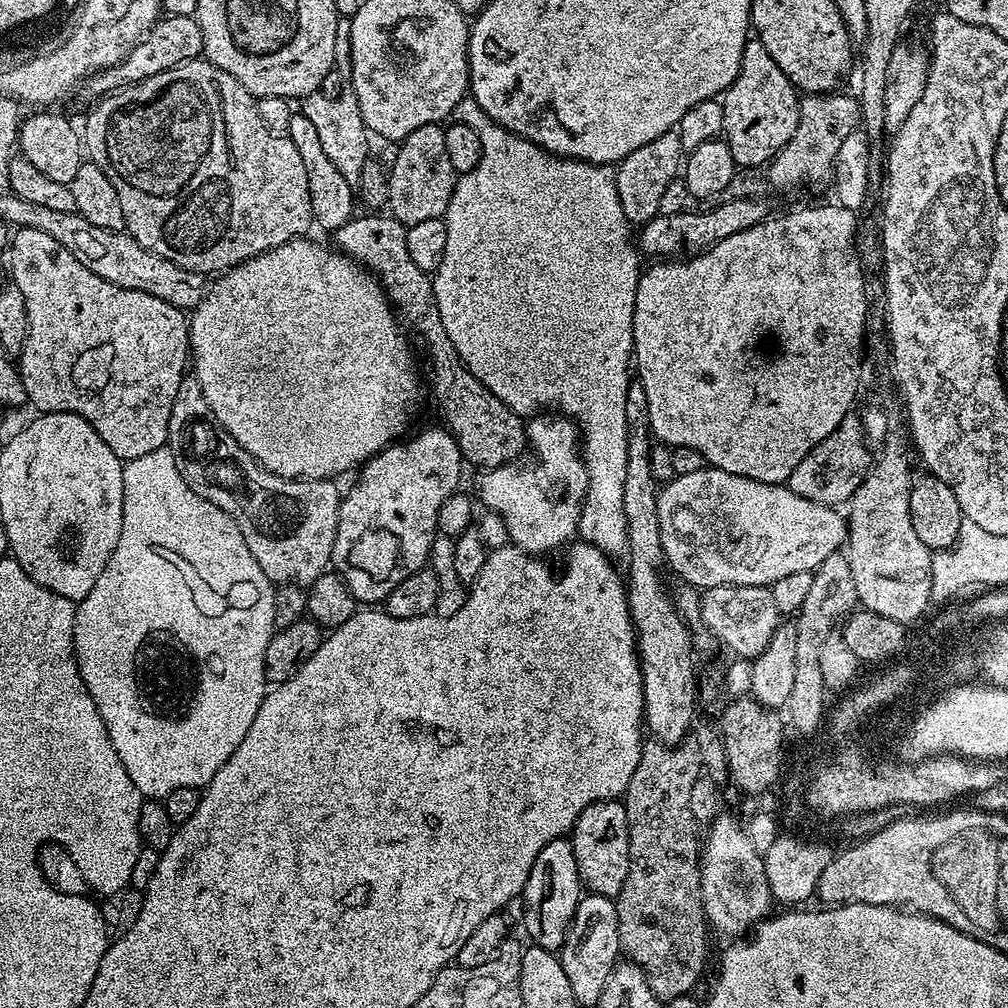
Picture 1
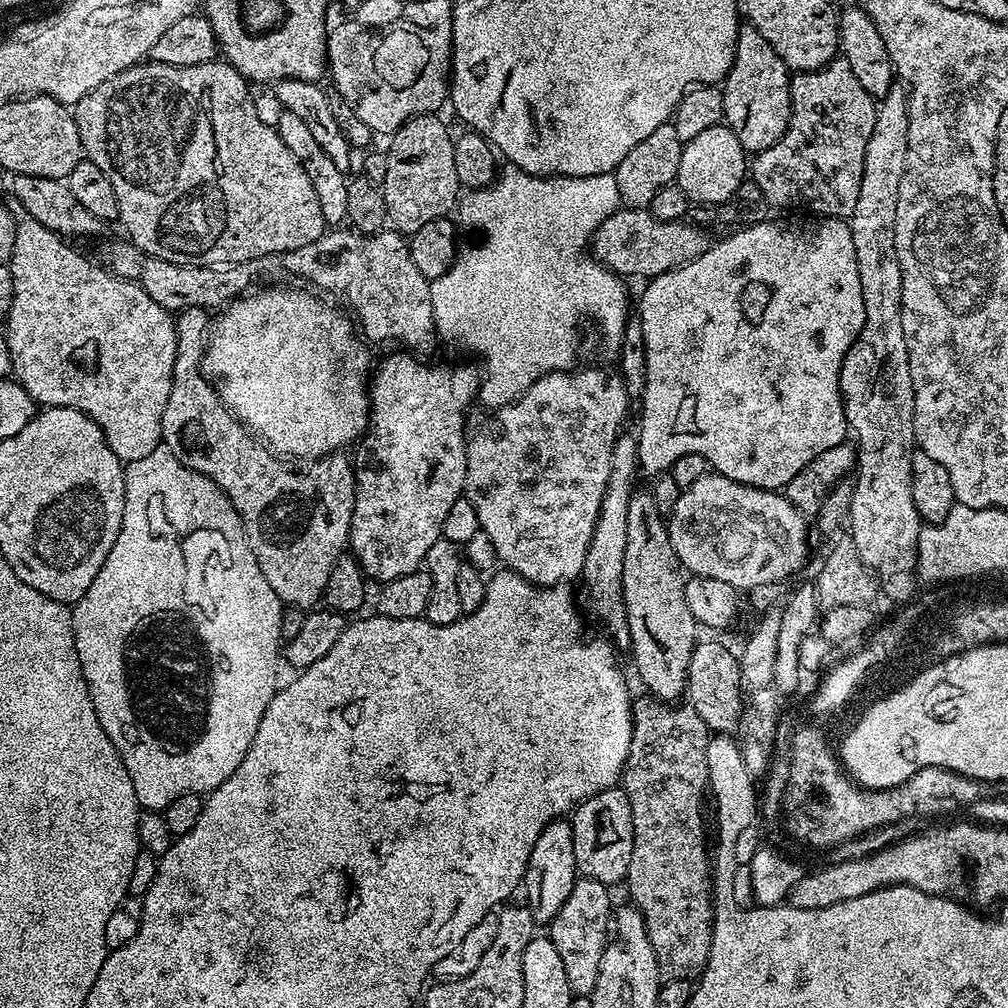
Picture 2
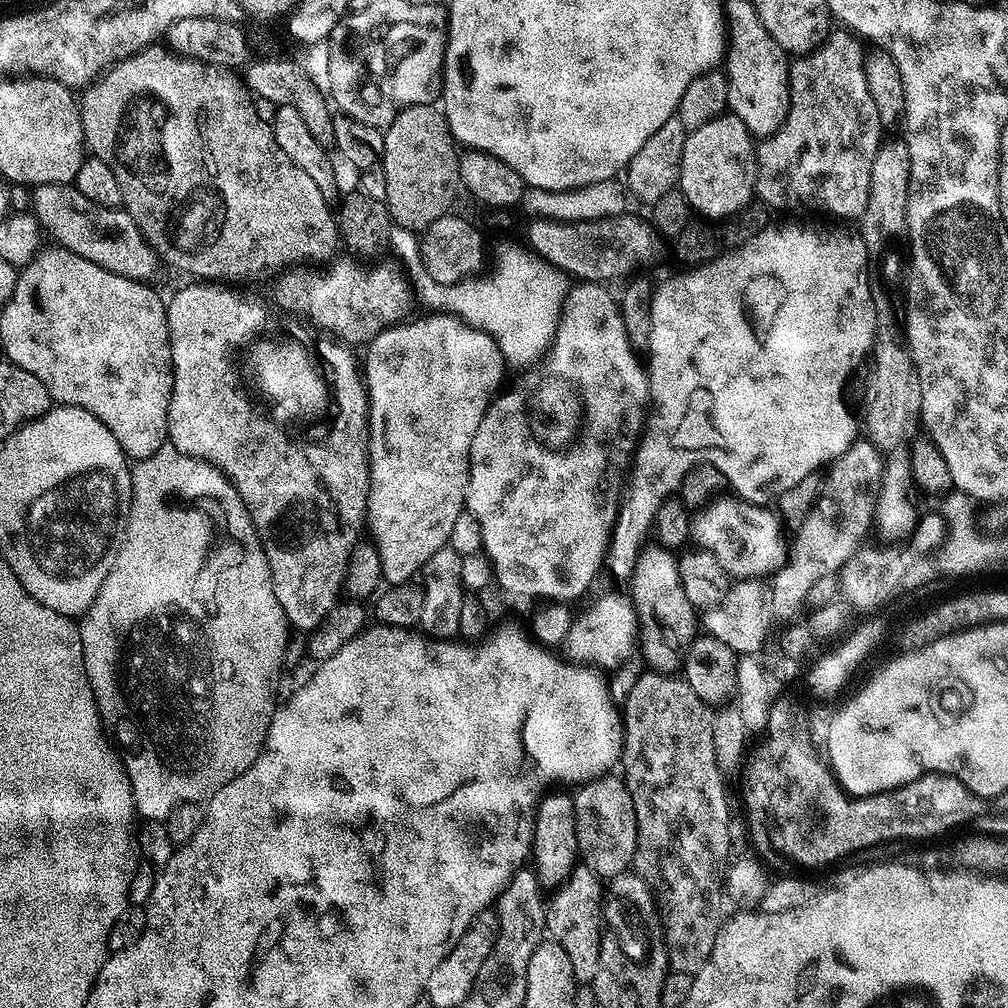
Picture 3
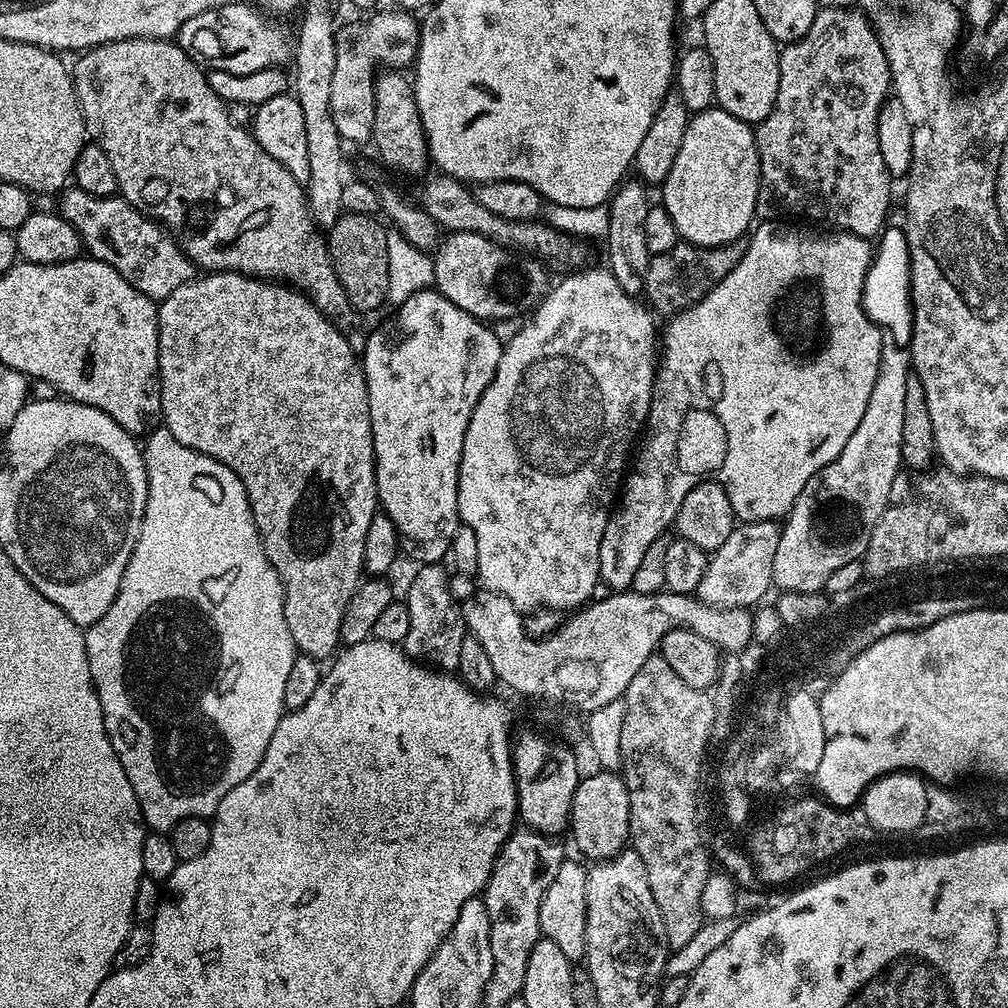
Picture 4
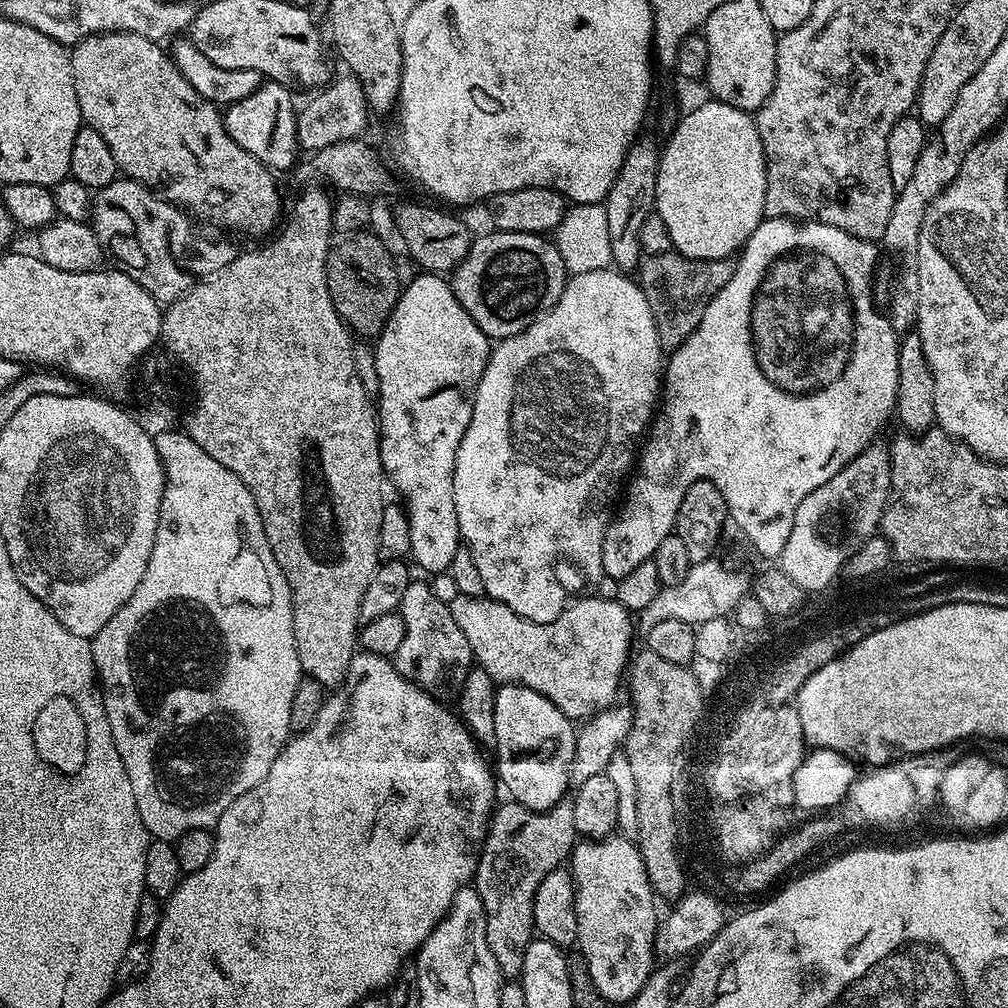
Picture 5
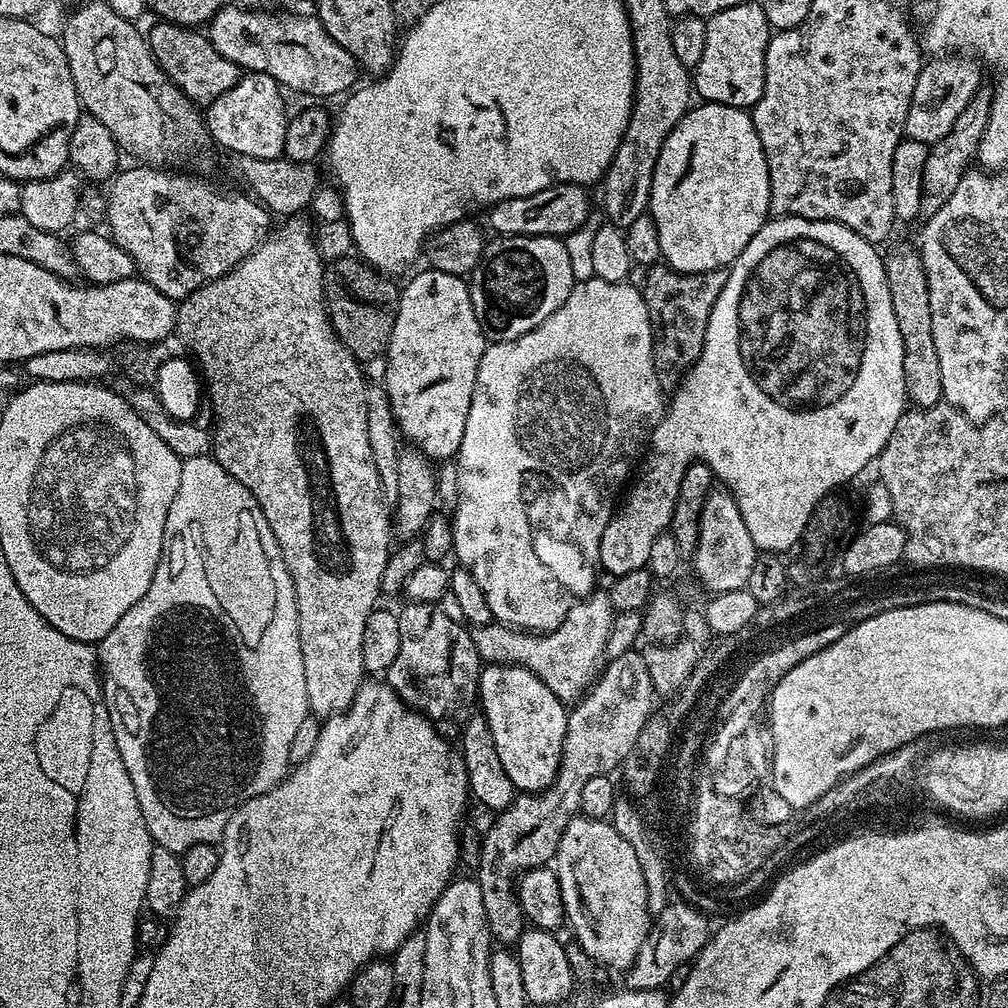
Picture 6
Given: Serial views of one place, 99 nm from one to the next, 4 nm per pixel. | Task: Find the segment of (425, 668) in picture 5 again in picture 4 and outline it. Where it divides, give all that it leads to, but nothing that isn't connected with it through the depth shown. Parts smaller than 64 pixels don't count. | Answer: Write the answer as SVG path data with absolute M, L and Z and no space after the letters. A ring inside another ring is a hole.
M420 564L408 584L406 603L410 610L410 631L402 645L404 653L417 662L423 662L436 670L455 670L458 666L458 654L462 654L462 642L466 627L461 605L448 589L449 573L444 572L445 565Z

